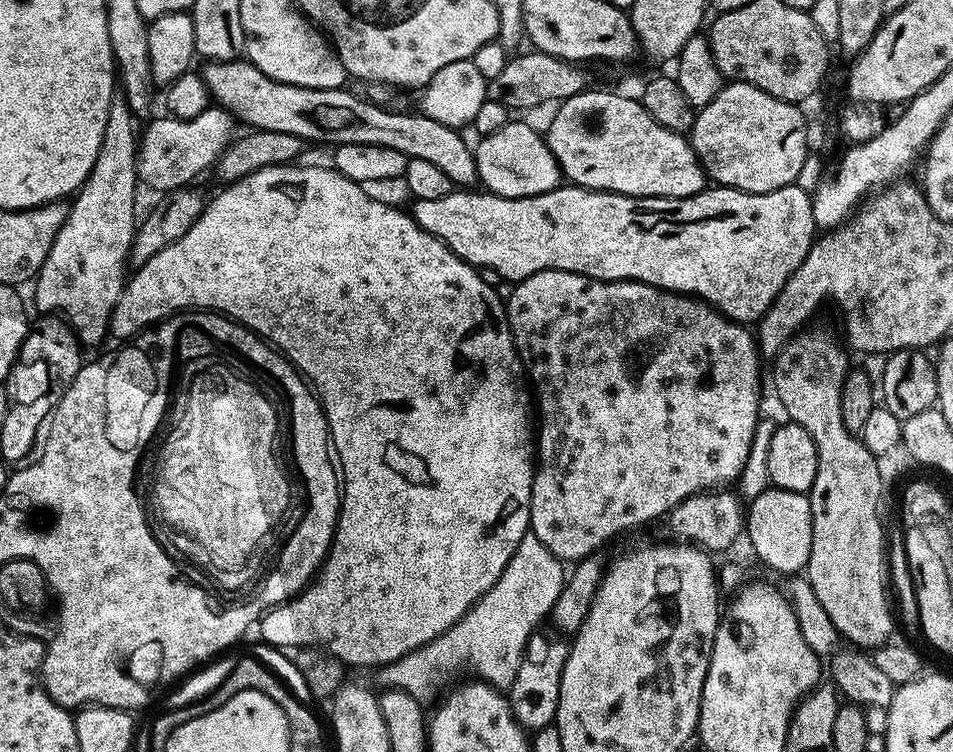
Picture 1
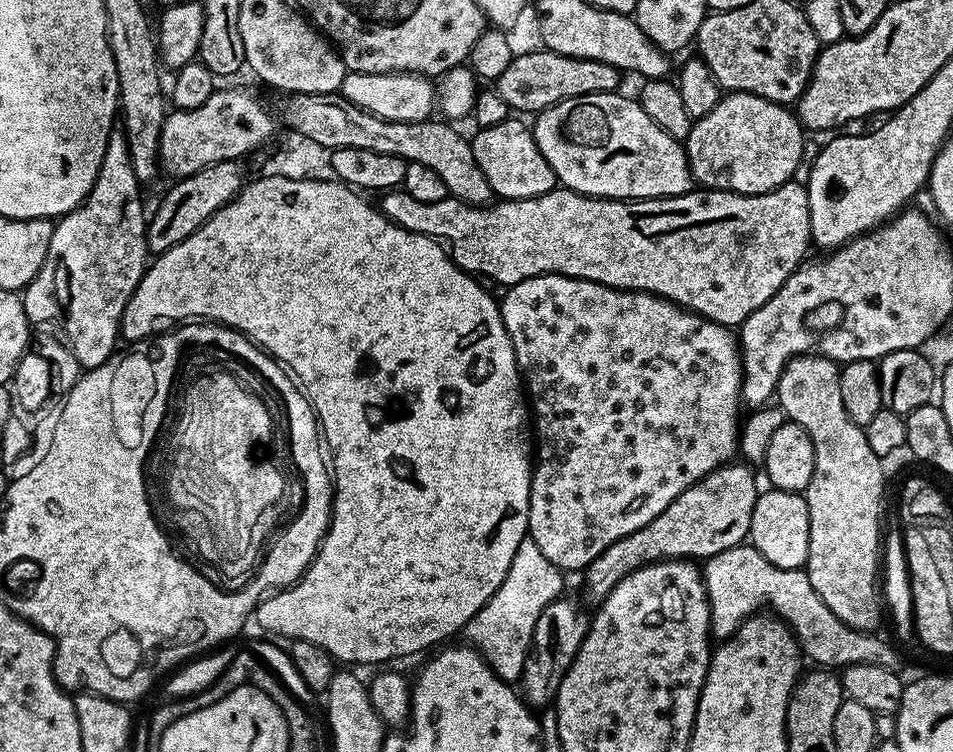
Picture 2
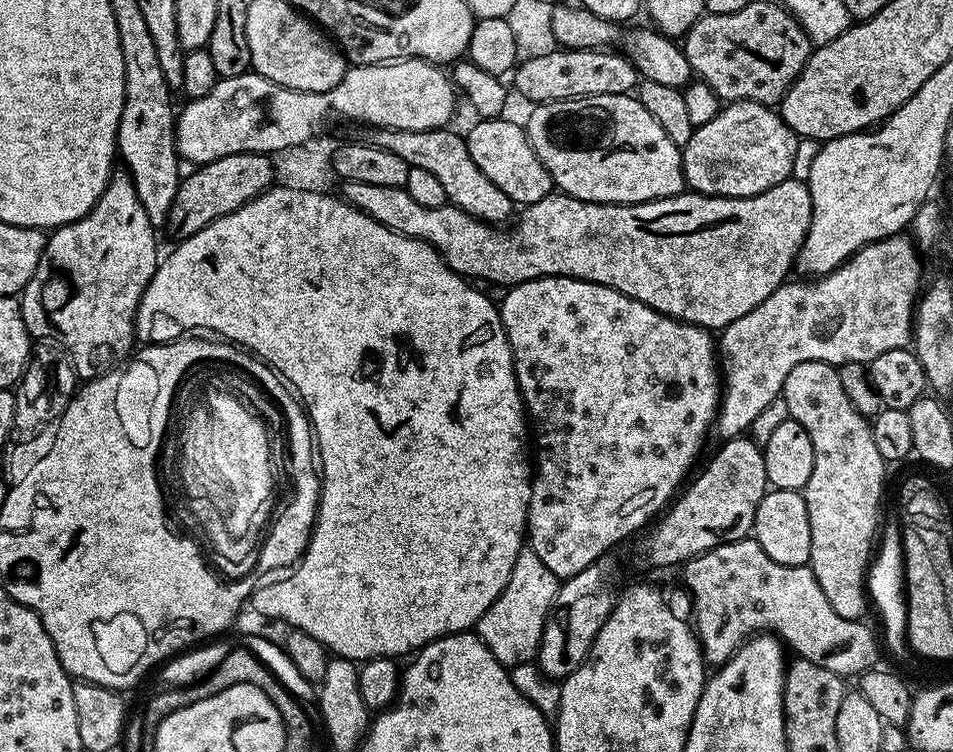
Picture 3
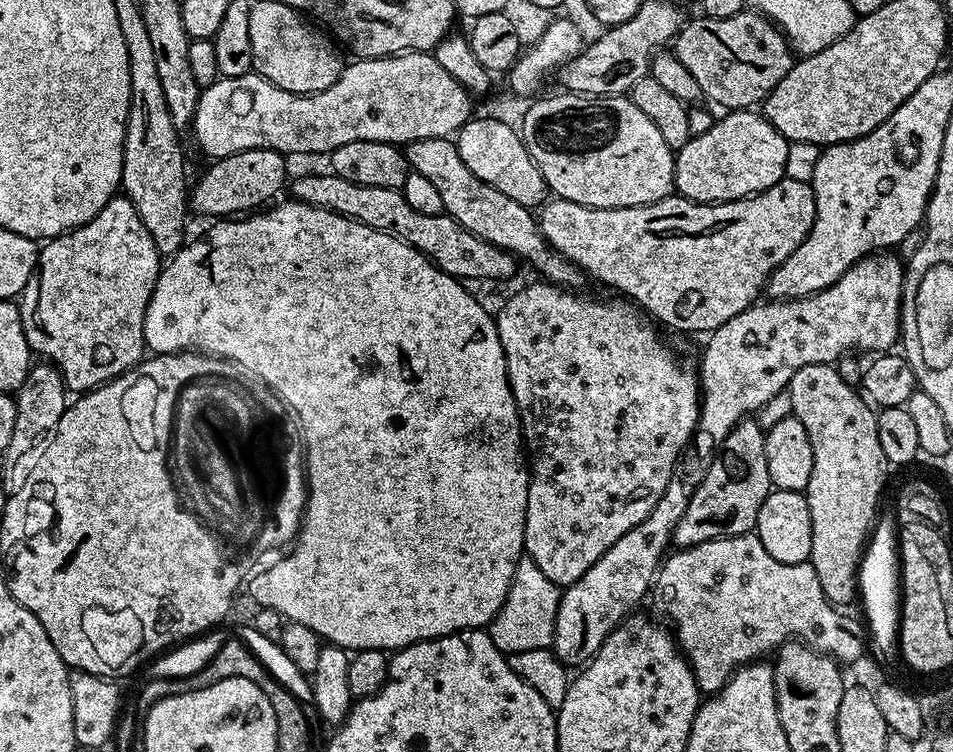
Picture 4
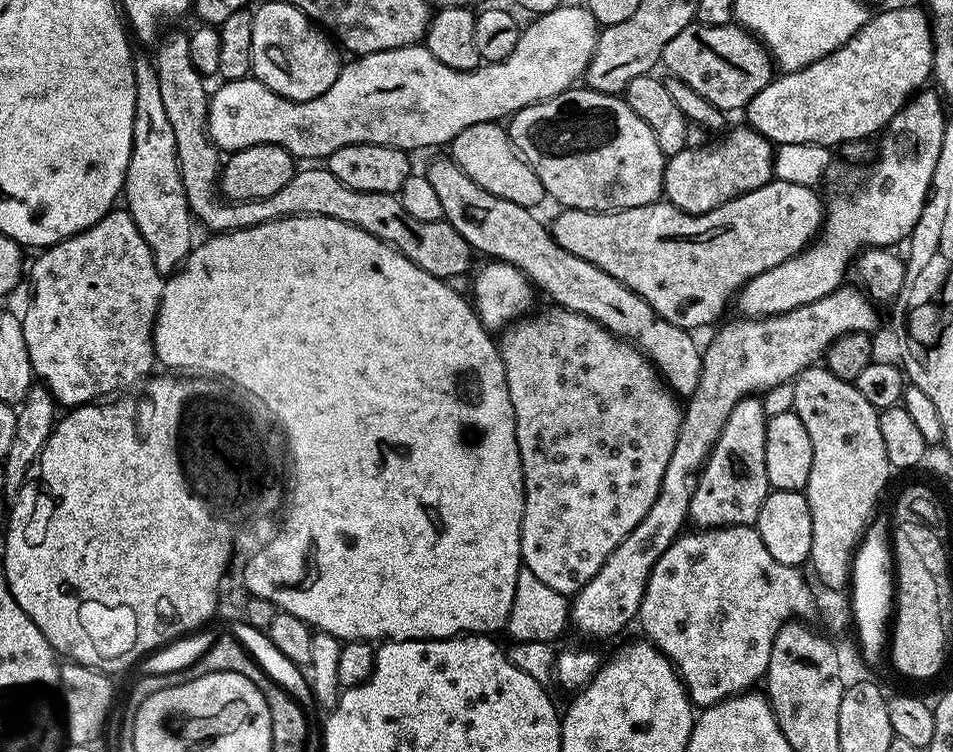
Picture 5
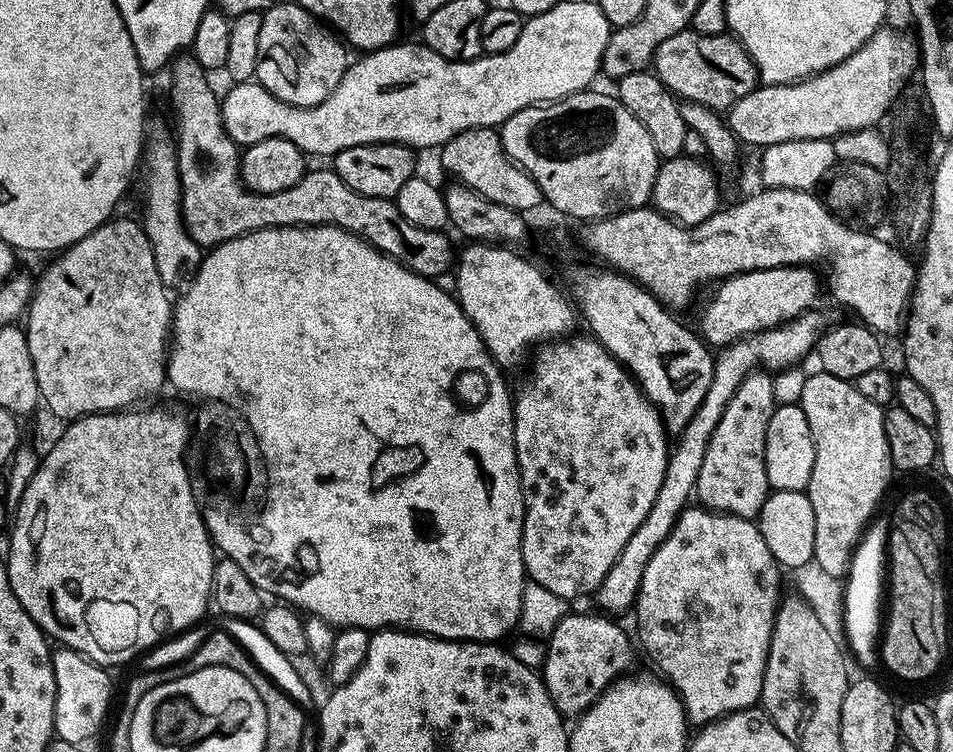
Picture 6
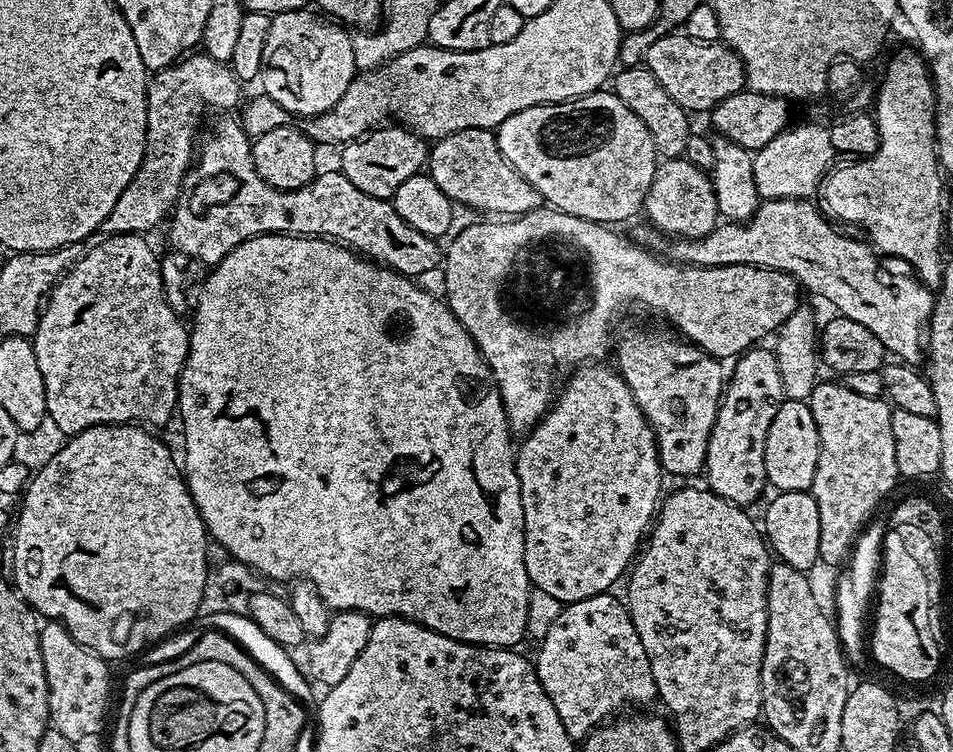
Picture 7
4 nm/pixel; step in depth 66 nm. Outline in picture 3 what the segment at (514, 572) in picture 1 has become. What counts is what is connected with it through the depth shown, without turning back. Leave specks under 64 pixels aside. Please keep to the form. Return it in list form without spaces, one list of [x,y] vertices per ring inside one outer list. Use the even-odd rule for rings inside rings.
[[[531,546],[521,547],[502,594],[496,599],[494,606],[490,606],[486,614],[482,614],[474,629],[490,654],[494,654],[494,658],[498,658],[498,662],[505,668],[512,670],[515,669],[515,664],[535,661],[542,642],[542,630],[560,586],[561,581],[542,563],[542,558],[534,554]]]

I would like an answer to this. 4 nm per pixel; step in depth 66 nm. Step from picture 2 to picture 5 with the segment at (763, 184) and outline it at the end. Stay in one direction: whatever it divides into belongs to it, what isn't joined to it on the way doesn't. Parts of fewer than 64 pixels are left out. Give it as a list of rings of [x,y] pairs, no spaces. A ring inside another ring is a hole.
[[[747,126],[731,128],[701,148],[684,148],[678,154],[667,157],[662,193],[667,203],[691,216],[706,214],[773,179],[772,141]]]

